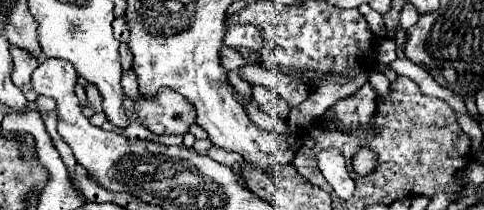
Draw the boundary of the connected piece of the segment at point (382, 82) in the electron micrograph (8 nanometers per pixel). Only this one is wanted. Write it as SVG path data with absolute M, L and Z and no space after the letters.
M371 71L371 75L369 75L369 83L377 89L377 93L379 93L379 95L387 95L389 79L387 79L381 71Z

